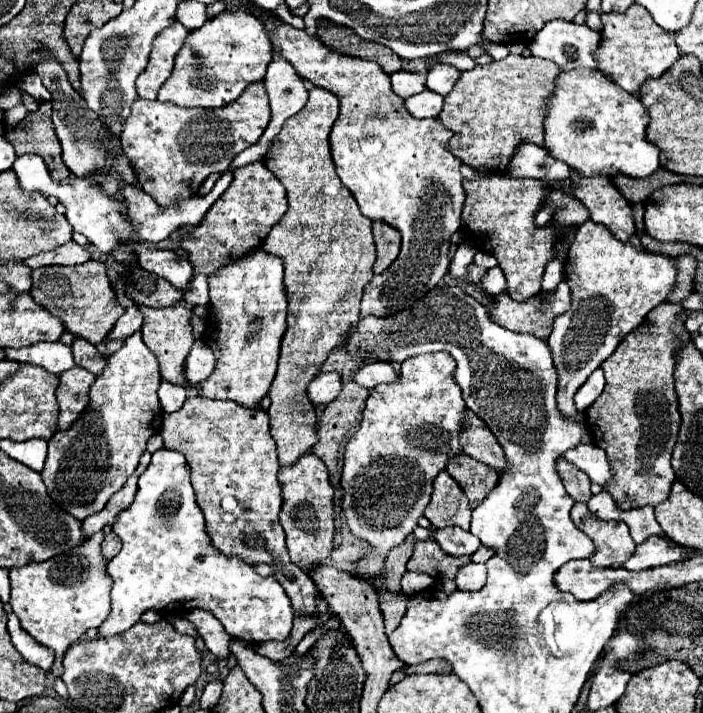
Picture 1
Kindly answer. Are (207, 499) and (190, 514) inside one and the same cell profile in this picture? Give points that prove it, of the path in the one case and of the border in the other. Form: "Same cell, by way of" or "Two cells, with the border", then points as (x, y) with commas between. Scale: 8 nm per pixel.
Two cells, with the border (188, 465), (191, 468), (191, 483), (195, 490), (195, 497), (205, 518), (205, 533), (208, 534), (209, 541), (213, 547)

